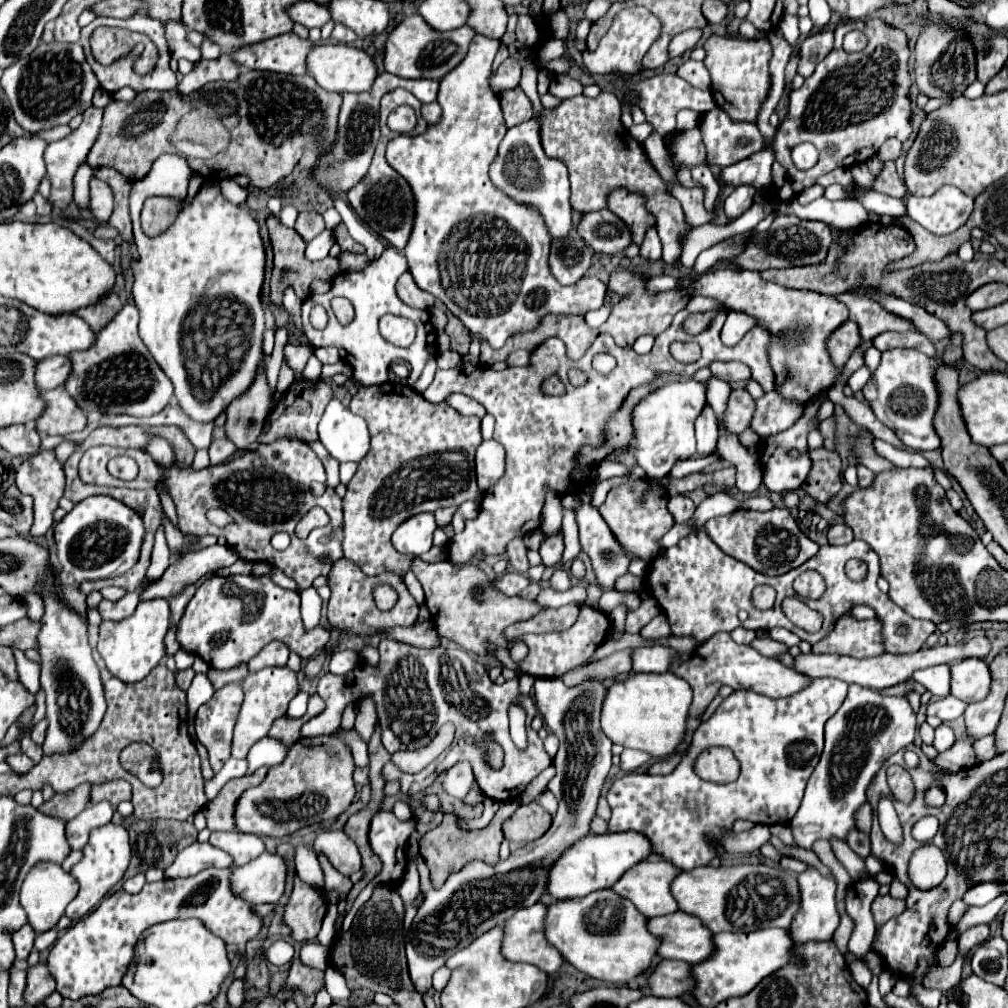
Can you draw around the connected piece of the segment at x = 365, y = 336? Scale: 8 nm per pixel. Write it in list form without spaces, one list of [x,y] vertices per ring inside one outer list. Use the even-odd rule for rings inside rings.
[[[388,246],[380,258],[372,260],[364,270],[360,272],[342,272],[334,278],[332,282],[332,290],[326,292],[326,294],[320,294],[320,296],[310,296],[304,300],[302,304],[302,318],[304,318],[304,330],[306,330],[306,338],[308,342],[314,346],[314,348],[322,348],[322,346],[334,346],[338,348],[340,352],[340,358],[350,364],[352,372],[354,372],[354,378],[358,382],[362,382],[364,386],[374,386],[374,384],[382,384],[382,382],[389,381],[389,366],[394,360],[406,360],[412,370],[410,370],[410,376],[408,376],[408,384],[414,386],[428,362],[428,356],[430,352],[434,350],[434,346],[428,346],[426,344],[426,328],[430,324],[430,316],[426,310],[416,310],[408,304],[404,304],[398,294],[396,294],[396,282],[398,278],[408,272],[408,264],[406,264],[406,258],[402,252],[398,252],[394,246]],[[334,296],[344,296],[352,302],[356,314],[354,314],[354,320],[346,326],[342,326],[336,316],[332,314],[332,308],[330,308],[330,300]],[[314,304],[322,304],[328,312],[328,316],[332,316],[332,320],[328,322],[328,326],[324,330],[316,330],[310,320],[308,320],[308,314],[312,310]],[[384,314],[396,314],[396,316],[404,316],[404,318],[410,318],[416,326],[418,326],[418,332],[416,332],[416,340],[408,346],[408,348],[398,348],[398,346],[392,346],[390,342],[386,342],[382,338],[382,334],[378,332],[378,320],[380,316]]]

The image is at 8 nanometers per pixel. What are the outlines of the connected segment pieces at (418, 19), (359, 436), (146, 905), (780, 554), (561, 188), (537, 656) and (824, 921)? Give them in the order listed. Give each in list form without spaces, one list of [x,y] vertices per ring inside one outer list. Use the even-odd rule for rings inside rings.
[[[414,14],[404,18],[386,40],[386,52],[384,52],[384,68],[386,72],[400,76],[400,78],[428,78],[428,80],[440,80],[446,76],[446,72],[454,70],[468,52],[470,40],[474,38],[474,30],[470,26],[462,26],[450,32],[440,32],[430,28],[422,16]]]
[[[332,398],[326,406],[318,424],[318,436],[330,456],[338,462],[360,462],[370,448],[366,422],[352,414],[338,398]]]
[[[230,830],[230,832],[212,832],[210,836],[210,844],[216,846],[216,848],[222,848],[226,854],[232,856],[232,864],[230,868],[206,868],[202,872],[198,872],[196,876],[190,876],[190,878],[178,878],[178,880],[160,880],[160,882],[154,882],[154,884],[146,884],[138,894],[128,894],[124,890],[116,890],[114,894],[110,894],[108,898],[102,900],[102,904],[90,912],[88,916],[84,916],[82,920],[74,922],[70,926],[70,930],[66,930],[58,940],[56,944],[52,946],[50,950],[50,956],[48,956],[48,970],[50,974],[56,978],[56,990],[64,996],[64,998],[70,998],[70,1000],[78,1000],[80,996],[84,994],[100,994],[102,990],[110,988],[110,986],[118,986],[122,984],[122,978],[124,974],[128,972],[128,966],[132,964],[134,960],[134,946],[136,942],[140,940],[142,932],[154,924],[160,924],[160,922],[168,922],[168,920],[174,920],[174,918],[198,918],[206,924],[206,928],[210,928],[216,936],[222,936],[222,940],[226,944],[236,944],[240,956],[245,960],[246,969],[248,968],[247,954],[246,954],[246,942],[256,938],[258,932],[262,930],[262,916],[256,914],[252,910],[250,904],[246,904],[246,900],[242,900],[240,896],[234,896],[234,892],[230,892],[230,872],[234,872],[234,868],[238,864],[246,864],[254,858],[258,858],[266,846],[264,846],[264,840],[260,836],[254,836],[254,834],[240,834],[236,830]],[[196,898],[202,898],[200,904],[196,904],[194,900]]]
[[[772,508],[768,512],[738,510],[732,514],[708,520],[704,528],[706,528],[706,534],[714,540],[714,544],[722,552],[748,564],[750,568],[766,576],[780,576],[792,568],[798,568],[808,558],[812,558],[820,548],[798,528],[798,522],[792,518],[792,514],[786,508]]]
[[[524,66],[522,68],[522,80],[520,80],[520,88],[526,92],[526,96],[532,100],[534,104],[534,116],[528,122],[522,122],[514,128],[510,128],[500,144],[500,152],[498,158],[494,160],[492,168],[490,168],[490,178],[494,180],[494,184],[506,192],[508,196],[512,196],[518,202],[524,204],[532,204],[536,206],[544,220],[546,226],[550,230],[552,238],[562,238],[568,236],[574,228],[574,218],[572,218],[572,206],[570,206],[570,198],[556,198],[556,190],[558,192],[568,192],[570,190],[570,182],[568,182],[568,172],[562,164],[556,164],[554,158],[548,158],[542,150],[540,150],[540,128],[536,122],[536,114],[542,110],[538,92],[536,92],[536,68]]]
[[[584,604],[580,608],[580,616],[572,628],[568,628],[564,632],[552,632],[552,634],[522,636],[522,640],[528,644],[530,652],[520,662],[520,668],[522,668],[522,672],[532,674],[536,678],[560,678],[562,674],[578,668],[582,662],[586,662],[592,656],[592,652],[602,644],[608,628],[610,628],[610,620],[606,618],[606,614],[602,610],[594,610]]]
[[[808,866],[806,872],[798,874],[798,884],[800,884],[800,894],[802,894],[802,904],[800,904],[800,912],[794,916],[794,922],[790,926],[794,940],[798,944],[804,944],[810,940],[814,940],[814,942],[832,940],[836,924],[840,922],[840,916],[836,910],[836,900],[834,900],[836,878],[834,876],[822,876],[814,866]]]

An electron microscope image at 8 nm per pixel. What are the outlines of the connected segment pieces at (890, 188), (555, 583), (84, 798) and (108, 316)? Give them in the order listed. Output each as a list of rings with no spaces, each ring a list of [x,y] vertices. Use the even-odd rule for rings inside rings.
[[[884,162],[882,172],[874,180],[874,190],[886,192],[890,196],[902,196],[904,194],[904,184],[896,172],[894,162]]]
[[[564,568],[556,570],[554,576],[550,578],[550,582],[552,582],[552,588],[554,588],[554,590],[560,590],[560,592],[564,592],[564,590],[568,590],[568,588],[572,586],[570,576],[568,576],[568,572],[566,572]]]
[[[80,784],[78,788],[72,788],[70,792],[54,794],[38,810],[52,814],[52,816],[60,816],[64,820],[72,820],[90,804],[90,788],[92,784]]]
[[[112,292],[110,296],[106,296],[106,298],[104,298],[102,302],[98,302],[96,306],[80,308],[76,314],[78,314],[80,318],[84,318],[94,332],[100,332],[100,330],[118,314],[118,310],[122,310],[122,306],[124,306],[122,298]]]

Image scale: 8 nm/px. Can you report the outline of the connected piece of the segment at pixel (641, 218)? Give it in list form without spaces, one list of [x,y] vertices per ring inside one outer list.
[[[618,186],[610,190],[608,194],[608,206],[610,212],[620,216],[632,230],[632,240],[640,246],[646,234],[646,228],[650,224],[656,226],[654,214],[648,212],[646,208],[646,196],[642,192],[632,192],[626,186]]]

